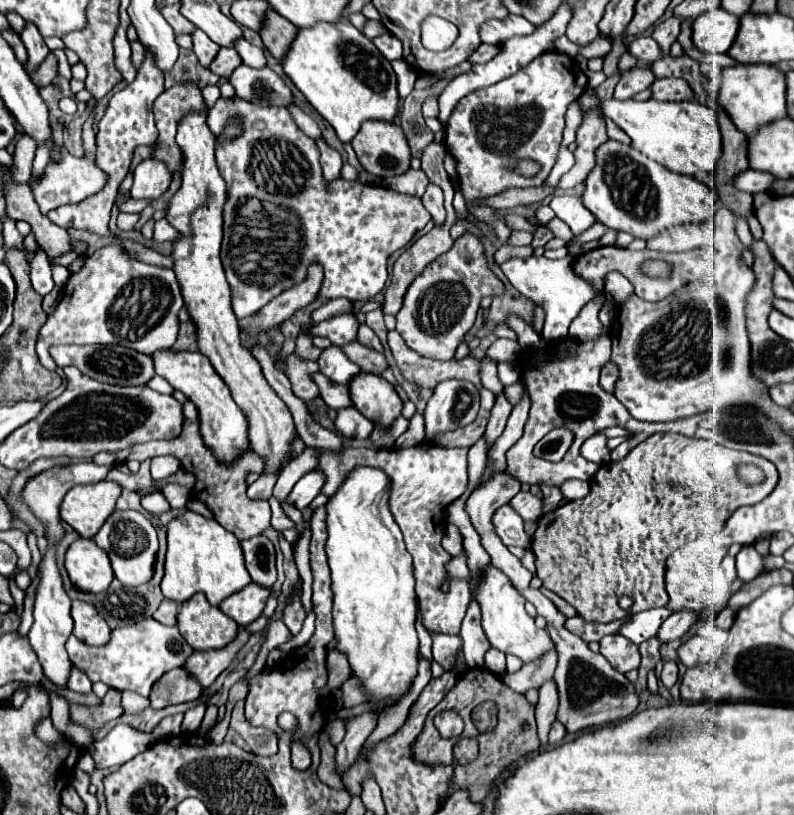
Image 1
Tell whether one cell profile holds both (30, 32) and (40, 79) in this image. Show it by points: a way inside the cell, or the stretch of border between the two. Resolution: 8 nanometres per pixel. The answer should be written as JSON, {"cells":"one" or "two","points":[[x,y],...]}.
{"cells":"two","points":[[31,76],[35,74],[35,72],[39,69],[39,66],[45,61],[45,58],[48,57],[48,55],[51,52]]}

